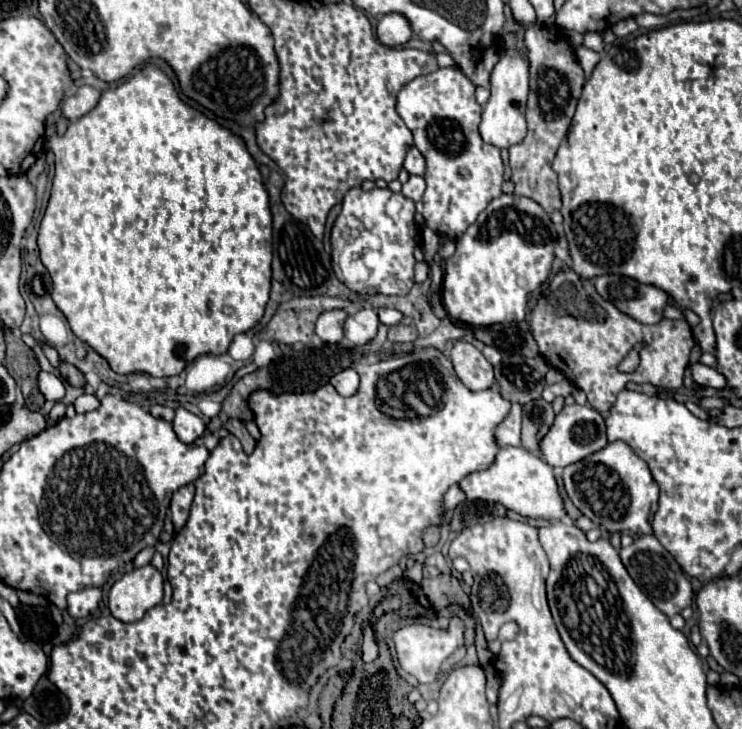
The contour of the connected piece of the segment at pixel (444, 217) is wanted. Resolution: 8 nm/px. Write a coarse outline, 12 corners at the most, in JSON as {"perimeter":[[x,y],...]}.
{"perimeter":[[410,80],[396,112],[426,160],[420,214],[458,240],[502,194],[476,86]]}

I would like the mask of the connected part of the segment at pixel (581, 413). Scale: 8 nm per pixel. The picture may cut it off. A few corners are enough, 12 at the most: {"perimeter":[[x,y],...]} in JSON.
{"perimeter":[[564,406],[540,440],[546,464],[566,468],[606,446],[592,406]]}

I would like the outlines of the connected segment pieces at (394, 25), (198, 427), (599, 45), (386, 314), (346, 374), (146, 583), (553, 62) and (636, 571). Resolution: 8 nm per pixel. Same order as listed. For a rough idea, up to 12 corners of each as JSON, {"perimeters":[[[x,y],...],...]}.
{"perimeters":[[[386,14],[376,26],[384,46],[404,46],[412,28],[402,14]],[[178,408],[174,432],[192,444],[206,432],[200,416]],[[588,32],[584,46],[602,52],[604,40],[600,34]],[[378,308],[382,324],[394,326],[402,314],[392,308]],[[354,368],[330,378],[340,396],[352,396],[358,390]],[[154,566],[126,572],[108,594],[120,622],[162,602]],[[556,28],[524,32],[528,134],[510,152],[514,194],[560,210],[556,150],[584,86]],[[652,534],[620,548],[640,590],[668,618],[692,604],[690,580]]]}

